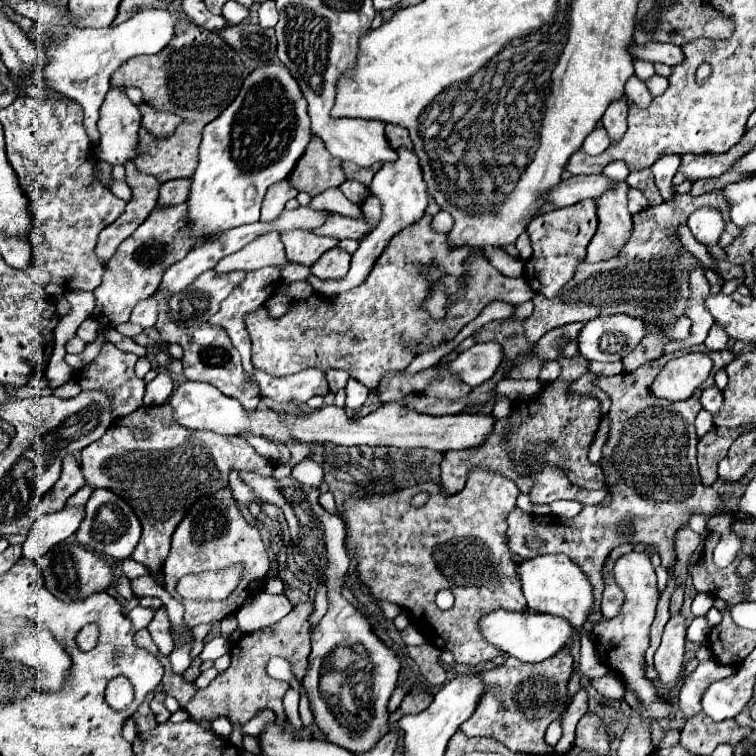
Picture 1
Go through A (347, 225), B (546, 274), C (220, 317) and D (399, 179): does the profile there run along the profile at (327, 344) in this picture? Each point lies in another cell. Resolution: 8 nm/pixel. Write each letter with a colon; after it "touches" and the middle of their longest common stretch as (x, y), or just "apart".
A: apart
B: touches (528, 284)
C: touches (249, 334)
D: touches (373, 264)

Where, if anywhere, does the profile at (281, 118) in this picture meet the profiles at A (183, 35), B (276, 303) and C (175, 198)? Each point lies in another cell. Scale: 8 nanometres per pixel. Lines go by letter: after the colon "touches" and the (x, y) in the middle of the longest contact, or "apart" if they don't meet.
A: touches (211, 121)
B: apart
C: touches (188, 191)

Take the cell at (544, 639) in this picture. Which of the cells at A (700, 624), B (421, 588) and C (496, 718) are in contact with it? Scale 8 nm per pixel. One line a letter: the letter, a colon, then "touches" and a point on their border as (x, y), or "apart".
A: apart
B: touches (484, 615)
C: touches (538, 661)

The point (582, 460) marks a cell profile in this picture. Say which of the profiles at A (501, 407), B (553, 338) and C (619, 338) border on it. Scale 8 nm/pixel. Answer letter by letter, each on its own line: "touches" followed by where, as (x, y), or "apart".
A: touches (509, 415)
B: touches (566, 357)
C: touches (584, 357)

